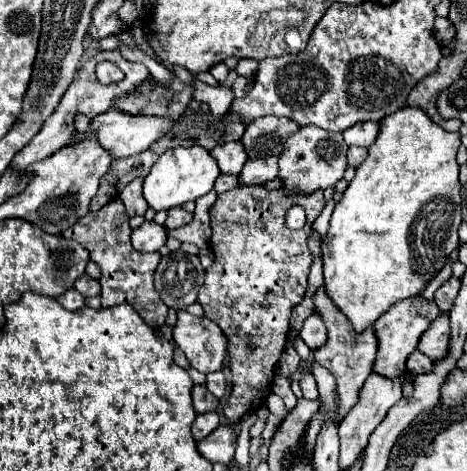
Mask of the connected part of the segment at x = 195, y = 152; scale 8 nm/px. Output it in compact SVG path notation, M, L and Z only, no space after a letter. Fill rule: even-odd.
M174 147L158 157L152 171L144 179L144 199L156 211L172 209L186 201L196 201L214 189L214 181L218 179L220 169L210 151L202 147Z

